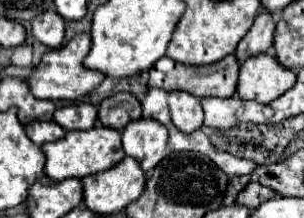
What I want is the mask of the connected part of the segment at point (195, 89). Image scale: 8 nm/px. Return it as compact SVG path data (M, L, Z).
M229 55L225 59L221 59L219 63L207 65L207 67L189 67L189 65L179 65L175 61L171 61L169 57L159 59L159 63L155 63L155 67L151 67L149 71L149 81L147 81L147 89L159 87L165 91L187 91L191 95L195 95L197 99L203 97L233 97L235 95L235 79L239 73L239 63L235 59L235 55Z

